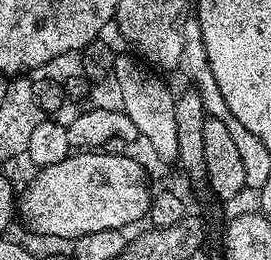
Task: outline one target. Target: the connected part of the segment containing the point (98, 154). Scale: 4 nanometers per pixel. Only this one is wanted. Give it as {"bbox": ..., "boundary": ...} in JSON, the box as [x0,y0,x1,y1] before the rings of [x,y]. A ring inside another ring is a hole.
{"bbox":[18,150,150,241],"boundary":[[[101,150],[74,152],[56,164],[43,166],[18,200],[18,214],[42,236],[71,241],[99,230],[127,229],[145,217],[150,190],[142,189],[138,170],[126,162],[126,154]]]}

